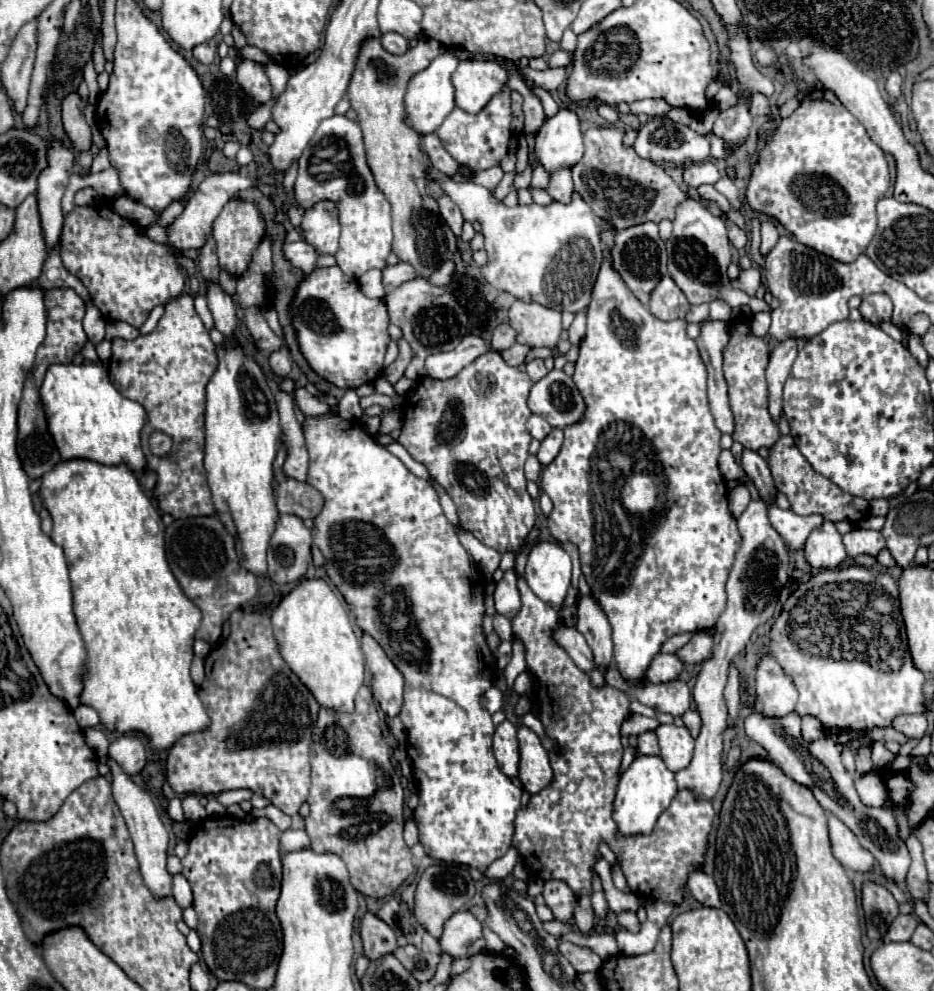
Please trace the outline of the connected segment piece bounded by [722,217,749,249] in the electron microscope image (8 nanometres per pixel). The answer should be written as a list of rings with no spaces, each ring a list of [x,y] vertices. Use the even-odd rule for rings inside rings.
[[[723,218],[730,243],[737,249],[743,248],[749,240],[748,234],[727,218]]]

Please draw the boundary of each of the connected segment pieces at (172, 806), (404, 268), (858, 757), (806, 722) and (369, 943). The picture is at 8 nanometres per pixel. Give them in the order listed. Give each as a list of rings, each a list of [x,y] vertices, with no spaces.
[[[175,797],[175,799],[171,799],[169,801],[169,807],[167,807],[167,813],[169,813],[169,817],[173,819],[173,821],[185,821],[185,817],[183,817],[183,809],[181,809],[181,799],[179,797]]]
[[[397,263],[393,267],[387,267],[387,269],[383,269],[385,293],[393,293],[399,285],[403,285],[407,281],[413,281],[417,277],[419,277],[417,271],[409,263]]]
[[[861,745],[855,753],[855,773],[865,775],[869,771],[879,773],[879,769],[873,765],[873,759],[871,759],[871,745]]]
[[[805,715],[801,721],[803,721],[803,725],[801,725],[803,737],[807,737],[807,741],[815,741],[815,739],[819,739],[819,737],[825,735],[823,725],[821,725],[819,719],[815,719],[813,715]]]
[[[365,913],[361,921],[361,941],[363,941],[363,955],[369,961],[389,955],[397,949],[397,939],[393,929],[387,923],[379,921],[373,913]]]

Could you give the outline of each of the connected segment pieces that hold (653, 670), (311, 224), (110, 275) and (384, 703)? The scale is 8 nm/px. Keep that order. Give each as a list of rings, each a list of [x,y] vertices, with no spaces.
[[[659,653],[646,672],[646,679],[653,683],[668,683],[678,678],[683,669],[683,663],[675,655],[665,655]]]
[[[319,201],[313,207],[309,207],[301,221],[303,237],[315,249],[319,249],[321,255],[335,255],[337,241],[339,241],[339,209],[335,201]]]
[[[107,203],[75,207],[71,213],[67,213],[61,237],[61,259],[67,271],[79,277],[89,289],[93,305],[101,311],[107,321],[125,321],[133,327],[141,327],[155,305],[179,297],[185,287],[185,277],[177,263],[175,251],[169,245],[151,241],[141,227],[117,215]]]
[[[365,633],[361,637],[361,647],[373,675],[371,685],[373,697],[379,701],[383,713],[387,713],[389,717],[399,715],[403,707],[403,687],[405,687],[401,671],[393,665],[393,661],[385,655],[381,645],[371,635]]]

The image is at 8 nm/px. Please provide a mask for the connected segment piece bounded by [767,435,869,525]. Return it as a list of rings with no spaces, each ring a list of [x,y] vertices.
[[[791,435],[779,437],[779,441],[769,449],[767,463],[769,463],[771,475],[775,479],[777,491],[787,495],[793,513],[797,513],[797,515],[813,515],[813,513],[817,513],[817,515],[833,521],[833,523],[849,521],[849,523],[855,523],[855,525],[869,517],[869,501],[839,489],[827,477],[815,473],[811,469],[811,465],[807,463],[807,459],[799,453],[799,449],[797,449],[797,445],[795,445]]]

